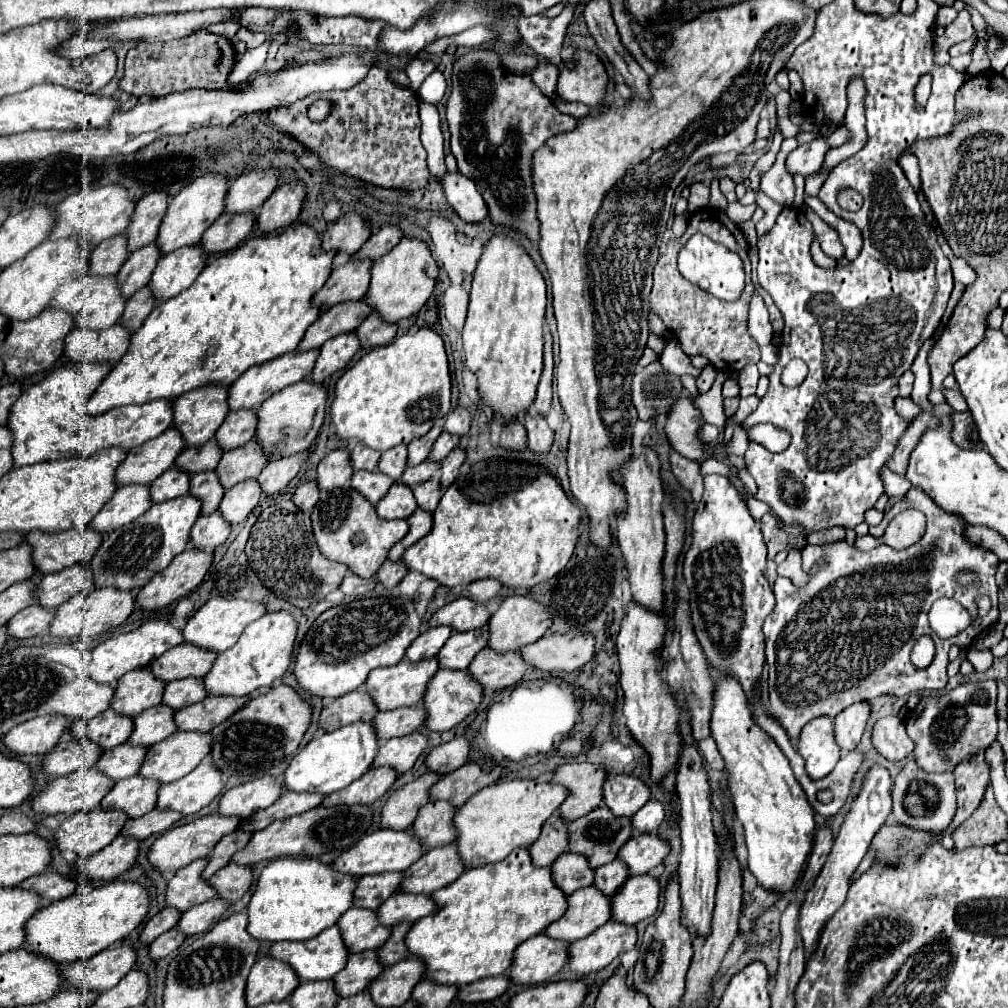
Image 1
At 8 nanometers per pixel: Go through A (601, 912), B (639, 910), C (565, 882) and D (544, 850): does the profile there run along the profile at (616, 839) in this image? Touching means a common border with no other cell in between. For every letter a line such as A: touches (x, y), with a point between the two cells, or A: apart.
A: apart
B: apart
C: touches (582, 856)
D: touches (567, 837)

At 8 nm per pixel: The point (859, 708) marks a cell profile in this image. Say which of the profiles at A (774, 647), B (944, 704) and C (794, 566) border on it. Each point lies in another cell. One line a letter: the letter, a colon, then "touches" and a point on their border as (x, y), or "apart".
A: touches (849, 706)
B: apart
C: apart

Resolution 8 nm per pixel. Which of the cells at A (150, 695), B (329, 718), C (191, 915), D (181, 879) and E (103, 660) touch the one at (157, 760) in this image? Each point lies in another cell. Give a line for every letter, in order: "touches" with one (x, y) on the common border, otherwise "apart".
A: apart
B: apart
C: apart
D: apart
E: apart

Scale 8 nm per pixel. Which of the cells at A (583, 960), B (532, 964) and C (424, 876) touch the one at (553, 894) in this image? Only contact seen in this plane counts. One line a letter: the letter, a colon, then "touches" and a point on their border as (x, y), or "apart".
A: apart
B: touches (517, 946)
C: touches (447, 884)

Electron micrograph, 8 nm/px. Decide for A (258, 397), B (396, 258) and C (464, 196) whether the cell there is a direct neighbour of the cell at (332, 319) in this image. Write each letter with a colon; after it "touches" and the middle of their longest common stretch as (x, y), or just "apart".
A: touches (306, 350)
B: touches (368, 305)
C: apart

